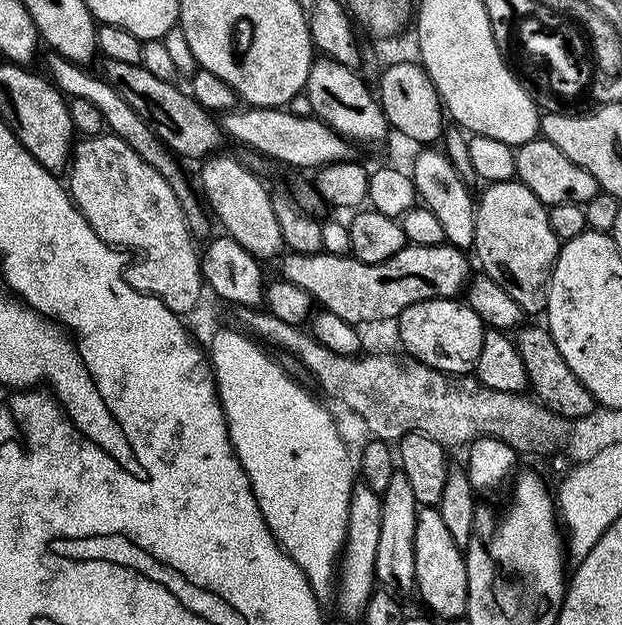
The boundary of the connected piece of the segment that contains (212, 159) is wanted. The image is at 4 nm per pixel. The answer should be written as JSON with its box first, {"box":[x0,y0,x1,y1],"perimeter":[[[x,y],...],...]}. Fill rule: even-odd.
{"box":[200,152,283,260],"perimeter":[[[219,152],[210,155],[200,166],[202,195],[208,200],[210,211],[216,214],[226,235],[236,240],[259,260],[278,257],[283,250],[283,237],[273,211],[272,193],[237,159]]]}

